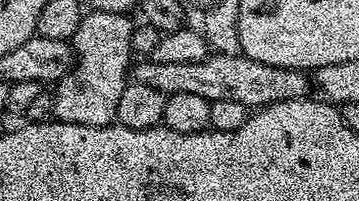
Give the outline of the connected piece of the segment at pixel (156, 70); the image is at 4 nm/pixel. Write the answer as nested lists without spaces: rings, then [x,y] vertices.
[[[212,52],[197,63],[157,63],[150,59],[143,59],[138,63],[139,66],[134,66],[133,77],[135,81],[145,83],[145,87],[154,87],[156,91],[167,95],[201,95],[209,102],[230,99],[232,103],[241,103],[251,111],[261,109],[265,105],[306,97],[313,85],[312,78],[304,70],[257,63],[257,59],[249,59],[243,56],[242,52]]]

